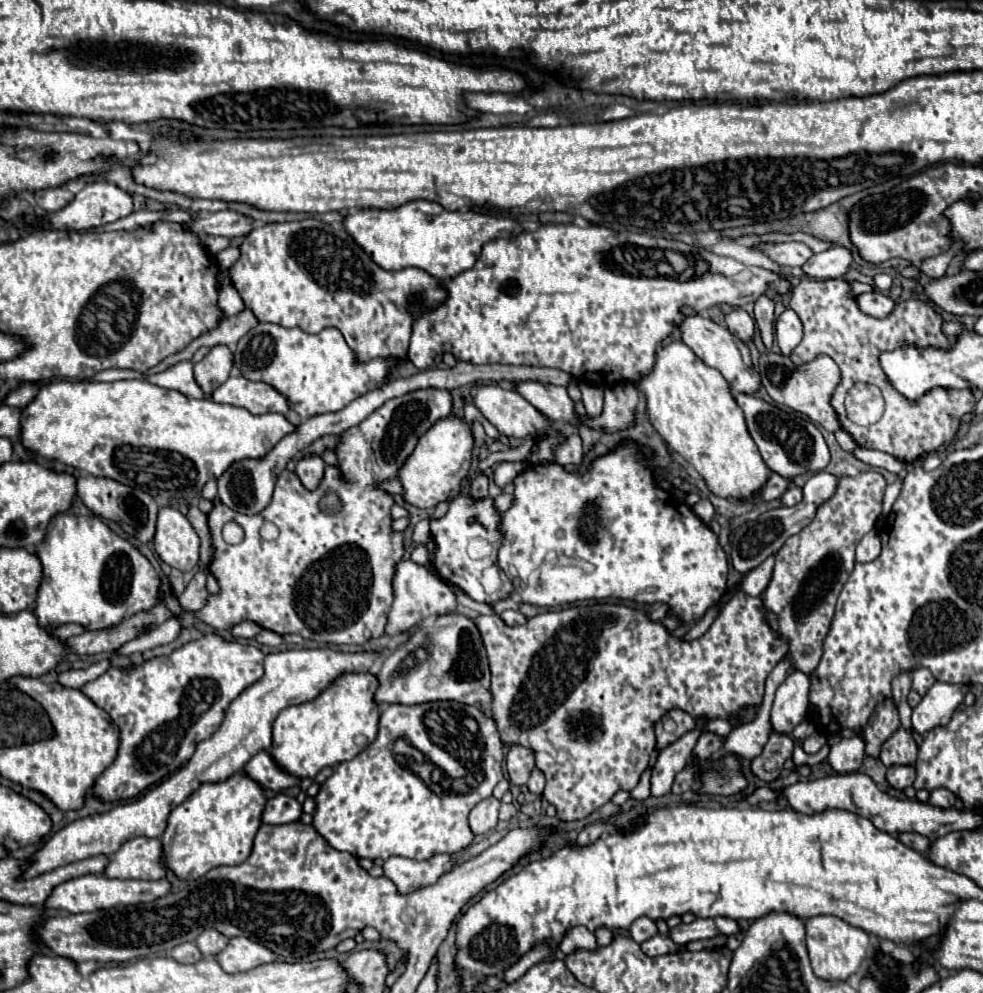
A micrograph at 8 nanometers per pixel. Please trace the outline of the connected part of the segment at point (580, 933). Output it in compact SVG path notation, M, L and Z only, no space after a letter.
M586 927L570 929L566 933L566 937L562 939L562 943L560 943L560 949L566 955L572 955L572 951L580 951L580 949L596 951L596 947L598 947L598 941L596 941L594 933L590 933Z

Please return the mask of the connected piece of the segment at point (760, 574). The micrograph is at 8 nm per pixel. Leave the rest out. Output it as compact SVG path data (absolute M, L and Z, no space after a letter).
M768 557L760 567L756 567L754 571L750 571L744 577L744 581L740 583L742 591L752 597L758 597L768 587L768 581L772 577L772 569L774 569L774 557Z

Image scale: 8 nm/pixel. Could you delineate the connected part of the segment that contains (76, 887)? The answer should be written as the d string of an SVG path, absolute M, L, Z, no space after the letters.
M82 875L76 879L68 879L54 887L50 897L44 901L44 909L62 911L62 913L88 913L98 909L110 909L118 905L134 905L148 903L168 893L170 885L164 879L158 881L122 881L122 879L106 879L102 875Z

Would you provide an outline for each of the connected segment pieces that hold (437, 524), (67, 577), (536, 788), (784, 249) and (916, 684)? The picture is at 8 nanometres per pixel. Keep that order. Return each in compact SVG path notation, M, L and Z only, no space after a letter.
M458 495L444 517L440 519L430 519L430 533L434 537L434 559L432 567L438 573L438 577L462 589L470 599L478 603L492 603L492 597L484 593L484 587L480 583L480 573L484 567L498 565L496 555L500 545L504 543L504 531L500 529L500 519L502 513L494 507L492 497L476 499L472 495Z
M60 513L48 523L48 531L42 543L36 545L36 557L42 561L42 581L38 585L34 615L40 627L58 627L68 623L80 623L86 631L112 629L124 619L136 613L148 613L160 603L160 577L150 561L124 537L116 535L100 517L80 517Z
M534 769L534 771L532 771L530 781L528 781L528 789L530 789L532 793L536 793L536 795L542 793L542 789L544 789L544 773L542 773L540 769Z
M780 243L780 245L760 245L762 253L766 253L772 261L786 267L802 267L814 253L804 243Z
M924 667L914 669L914 679L912 679L912 689L916 689L920 695L926 695L928 687L932 687L932 683L936 683L936 679L932 677L932 673Z

